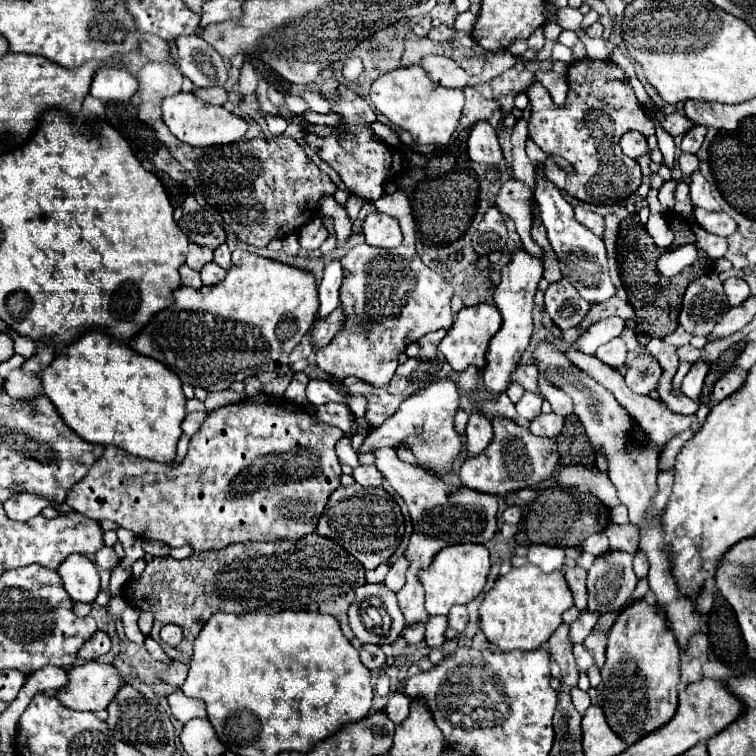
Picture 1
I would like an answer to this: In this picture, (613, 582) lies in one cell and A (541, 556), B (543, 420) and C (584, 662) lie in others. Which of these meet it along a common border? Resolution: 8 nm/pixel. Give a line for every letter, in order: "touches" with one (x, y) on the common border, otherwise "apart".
A: apart
B: apart
C: apart

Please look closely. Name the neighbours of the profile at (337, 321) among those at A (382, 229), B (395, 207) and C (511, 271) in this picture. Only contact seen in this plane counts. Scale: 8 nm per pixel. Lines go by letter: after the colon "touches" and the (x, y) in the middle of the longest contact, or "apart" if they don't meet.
A: apart
B: touches (339, 330)
C: apart

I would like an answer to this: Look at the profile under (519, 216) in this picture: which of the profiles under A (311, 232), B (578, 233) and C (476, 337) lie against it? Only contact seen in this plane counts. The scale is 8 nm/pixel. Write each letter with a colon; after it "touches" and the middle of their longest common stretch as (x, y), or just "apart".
A: apart
B: touches (533, 196)
C: apart

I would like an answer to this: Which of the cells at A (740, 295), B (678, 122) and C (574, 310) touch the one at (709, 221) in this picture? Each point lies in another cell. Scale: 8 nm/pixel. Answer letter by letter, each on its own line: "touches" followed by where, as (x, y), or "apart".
A: apart
B: apart
C: apart

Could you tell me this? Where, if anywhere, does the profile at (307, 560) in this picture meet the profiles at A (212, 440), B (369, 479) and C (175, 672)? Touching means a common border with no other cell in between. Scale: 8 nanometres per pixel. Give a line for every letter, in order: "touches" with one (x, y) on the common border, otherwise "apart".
A: touches (255, 542)
B: apart
C: touches (180, 661)

